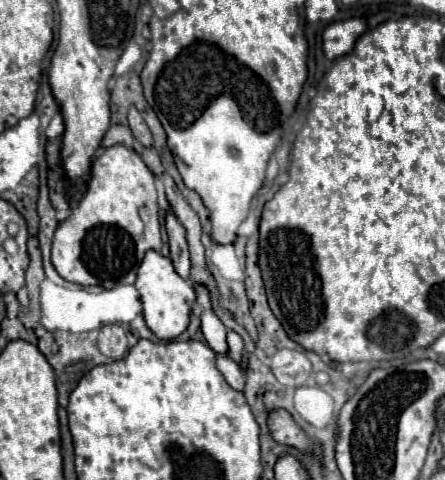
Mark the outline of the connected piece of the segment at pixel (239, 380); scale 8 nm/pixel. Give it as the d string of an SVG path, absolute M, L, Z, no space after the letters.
M217 354L217 370L225 376L225 380L231 388L235 388L235 390L245 388L245 376L243 376L239 364L235 360L231 360L227 354Z

